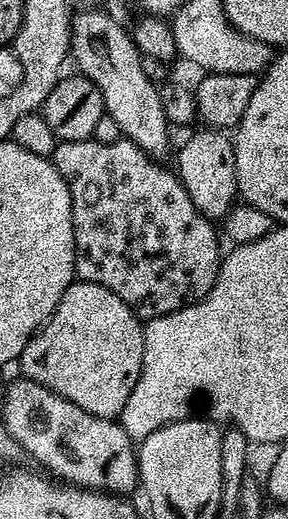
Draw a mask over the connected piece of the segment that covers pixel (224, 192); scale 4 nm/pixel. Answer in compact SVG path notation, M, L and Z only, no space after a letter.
M201 130L191 139L183 141L182 148L178 151L176 174L178 180L184 185L188 197L192 197L192 205L196 205L196 209L200 209L200 213L207 219L221 221L230 212L239 194L234 144L231 136L221 130Z

